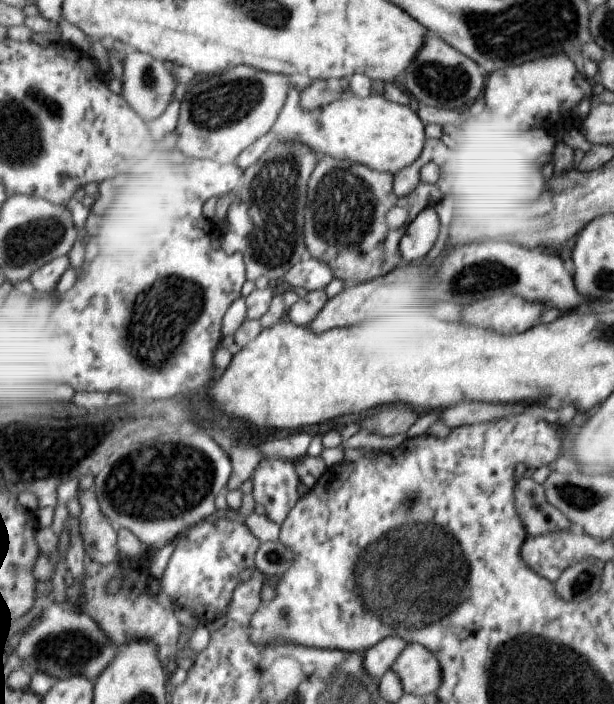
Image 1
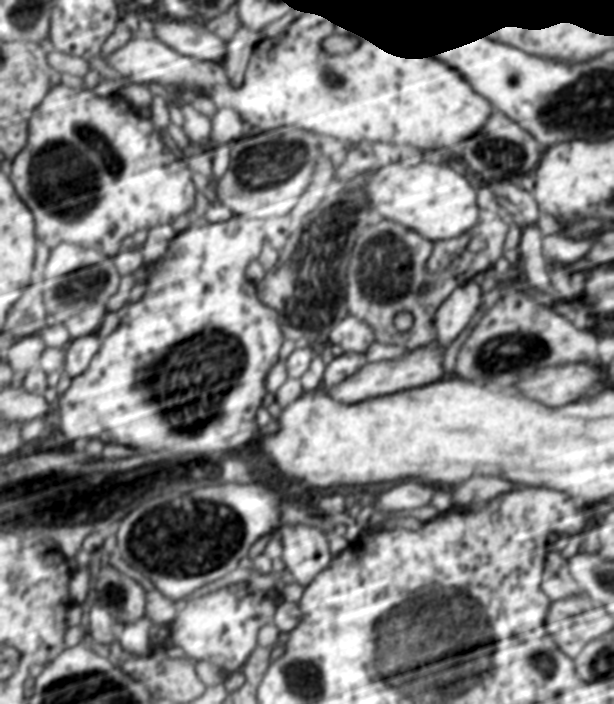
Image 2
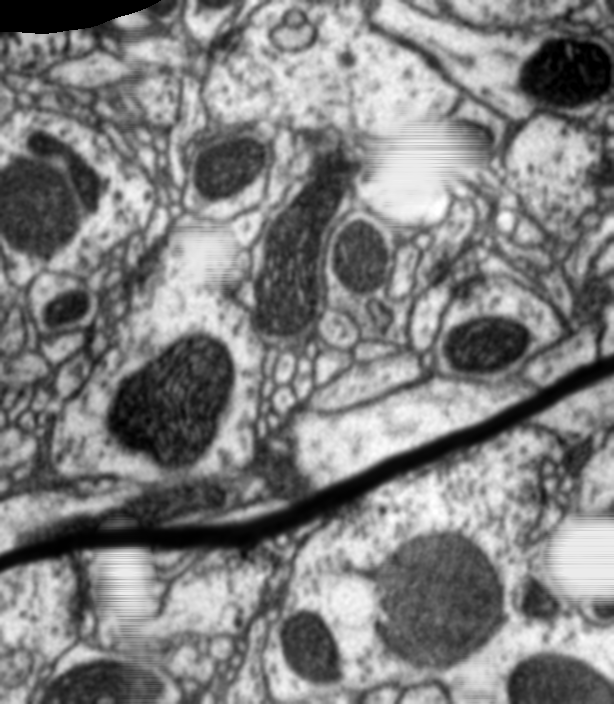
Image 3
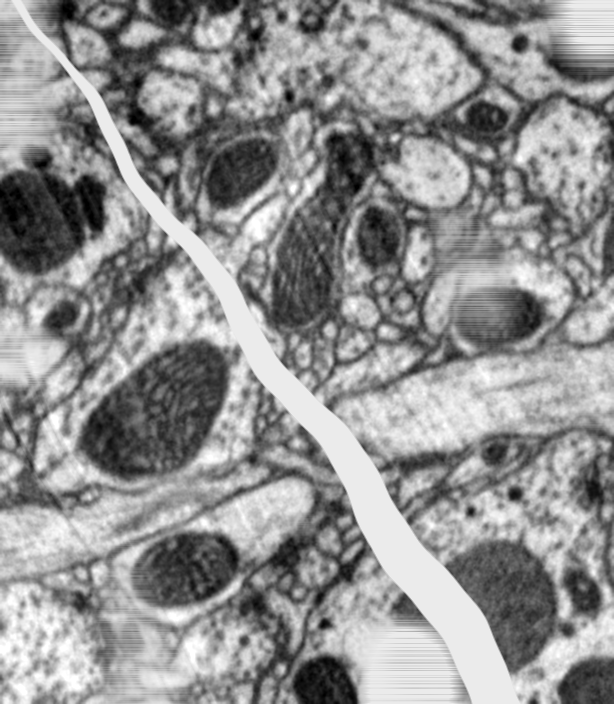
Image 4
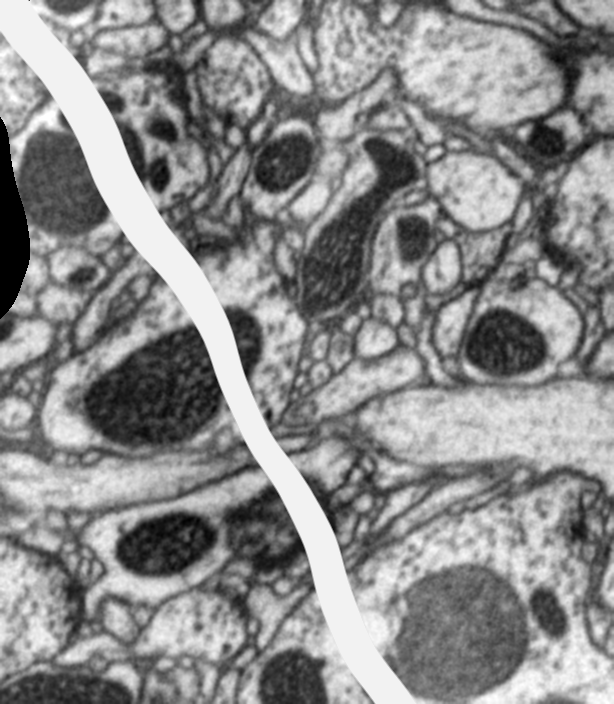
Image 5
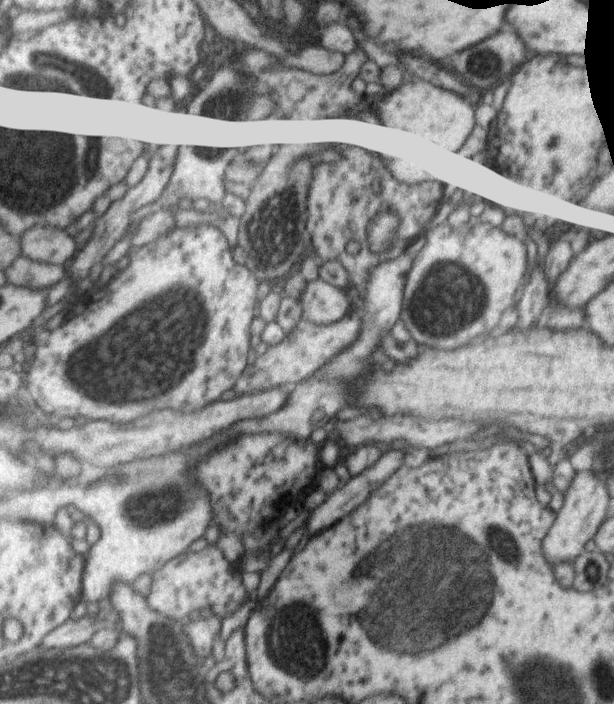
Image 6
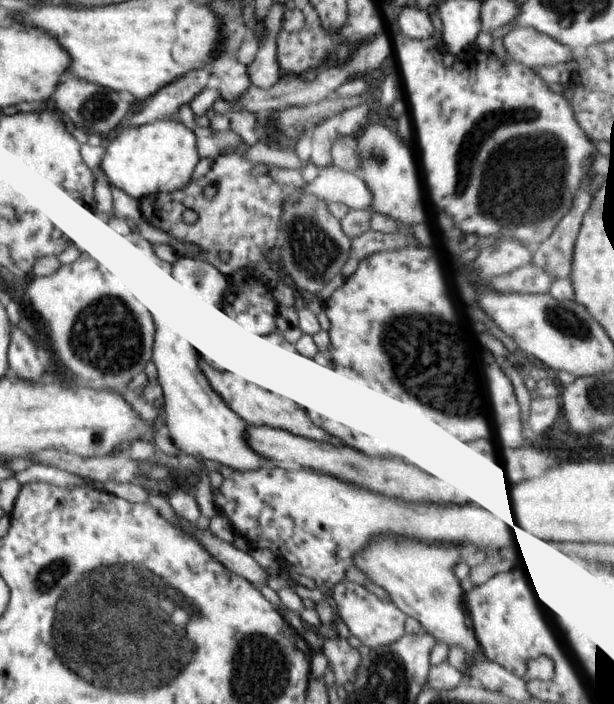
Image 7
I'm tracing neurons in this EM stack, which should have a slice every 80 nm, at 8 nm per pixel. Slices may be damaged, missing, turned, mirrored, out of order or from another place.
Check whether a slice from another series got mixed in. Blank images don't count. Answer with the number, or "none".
none

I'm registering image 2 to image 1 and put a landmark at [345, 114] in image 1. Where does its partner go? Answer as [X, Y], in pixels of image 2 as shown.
[392, 180]

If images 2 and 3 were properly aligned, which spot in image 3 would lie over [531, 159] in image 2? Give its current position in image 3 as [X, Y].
[493, 138]

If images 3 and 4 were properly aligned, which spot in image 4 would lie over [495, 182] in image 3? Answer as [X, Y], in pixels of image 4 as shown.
[505, 161]

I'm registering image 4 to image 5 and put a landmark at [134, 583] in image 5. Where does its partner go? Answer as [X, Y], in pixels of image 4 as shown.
[161, 612]

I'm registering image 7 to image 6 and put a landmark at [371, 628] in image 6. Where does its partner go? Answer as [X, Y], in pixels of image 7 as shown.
[182, 662]

